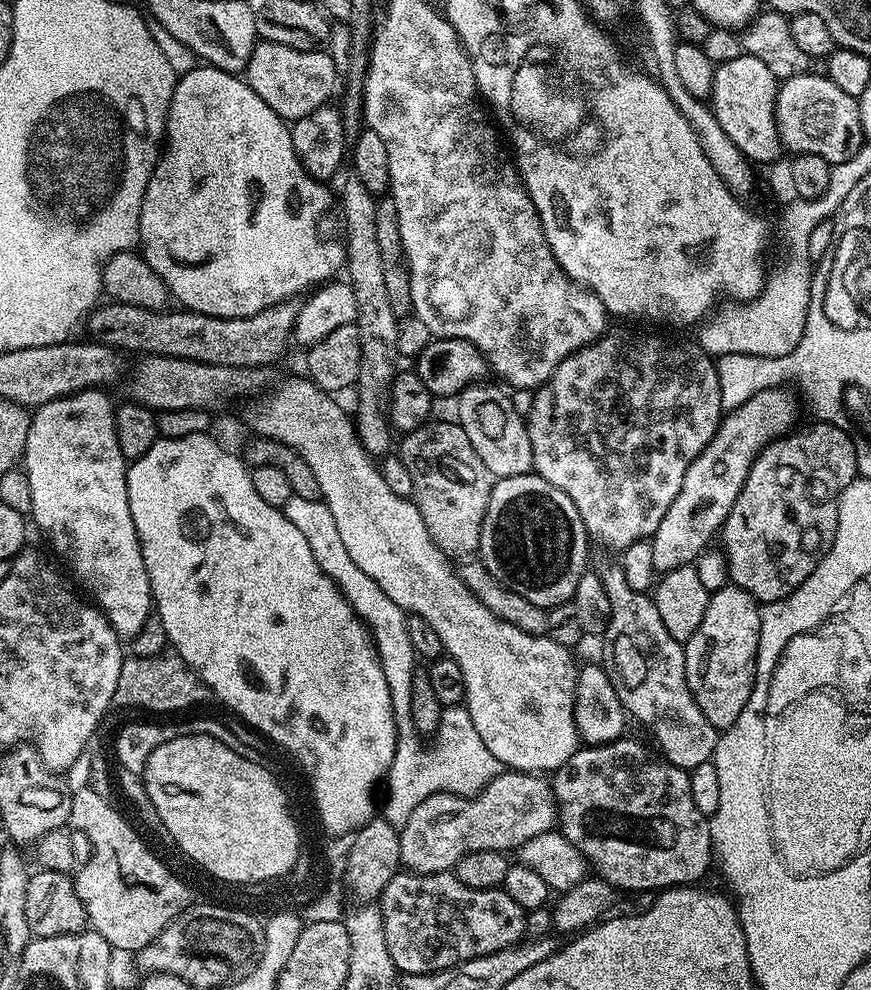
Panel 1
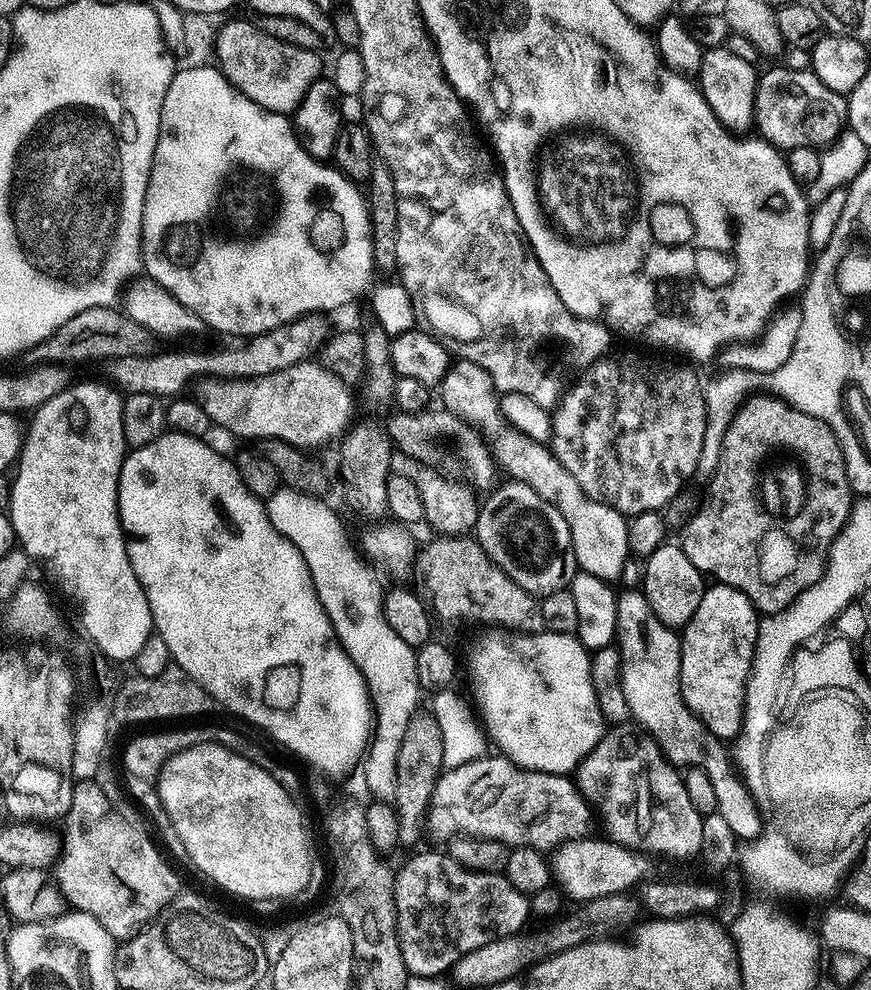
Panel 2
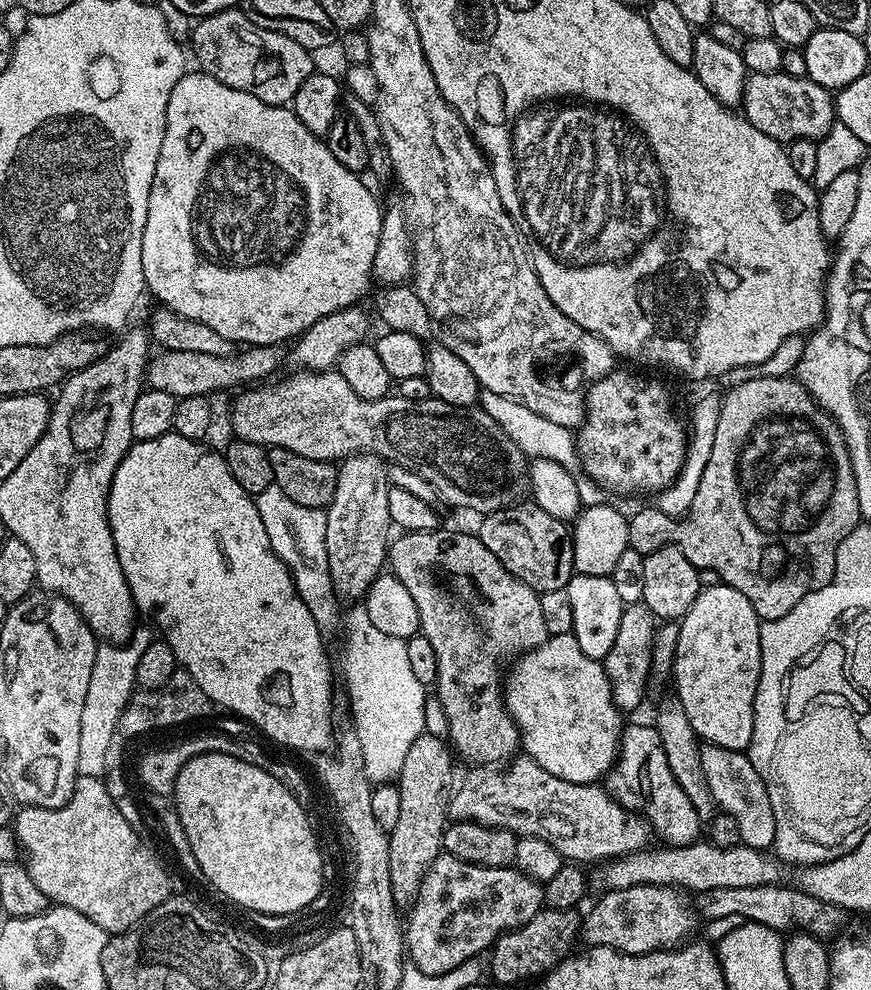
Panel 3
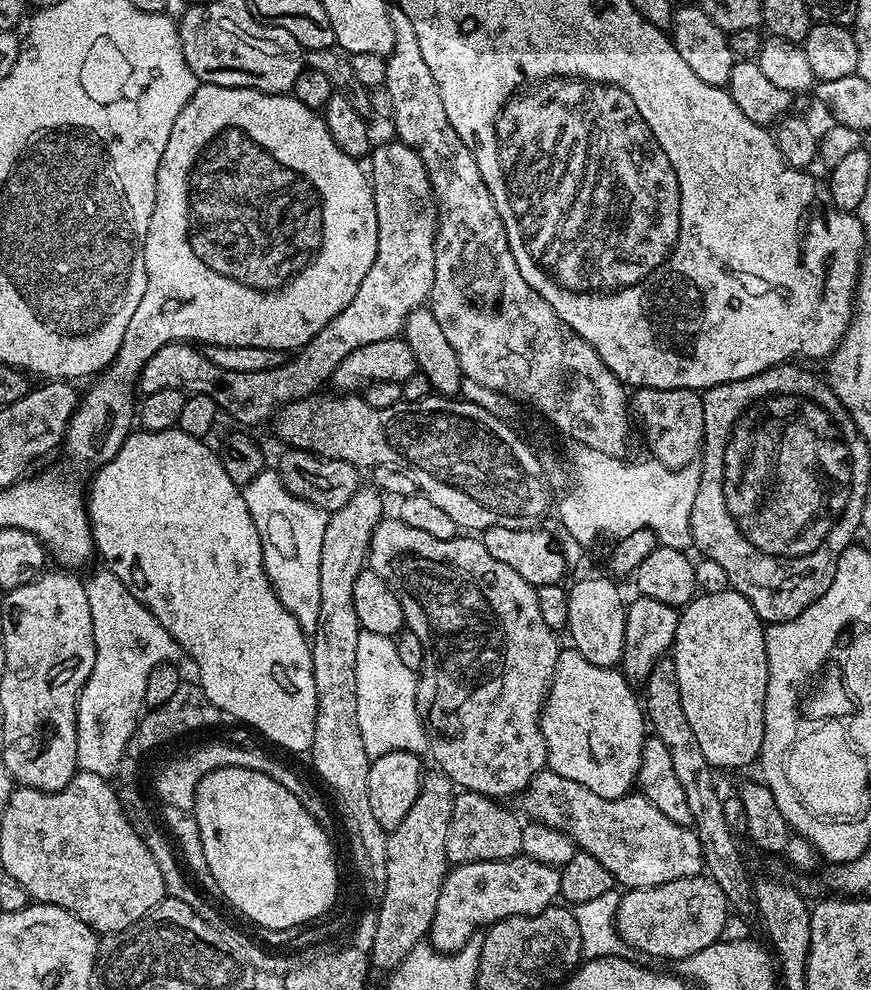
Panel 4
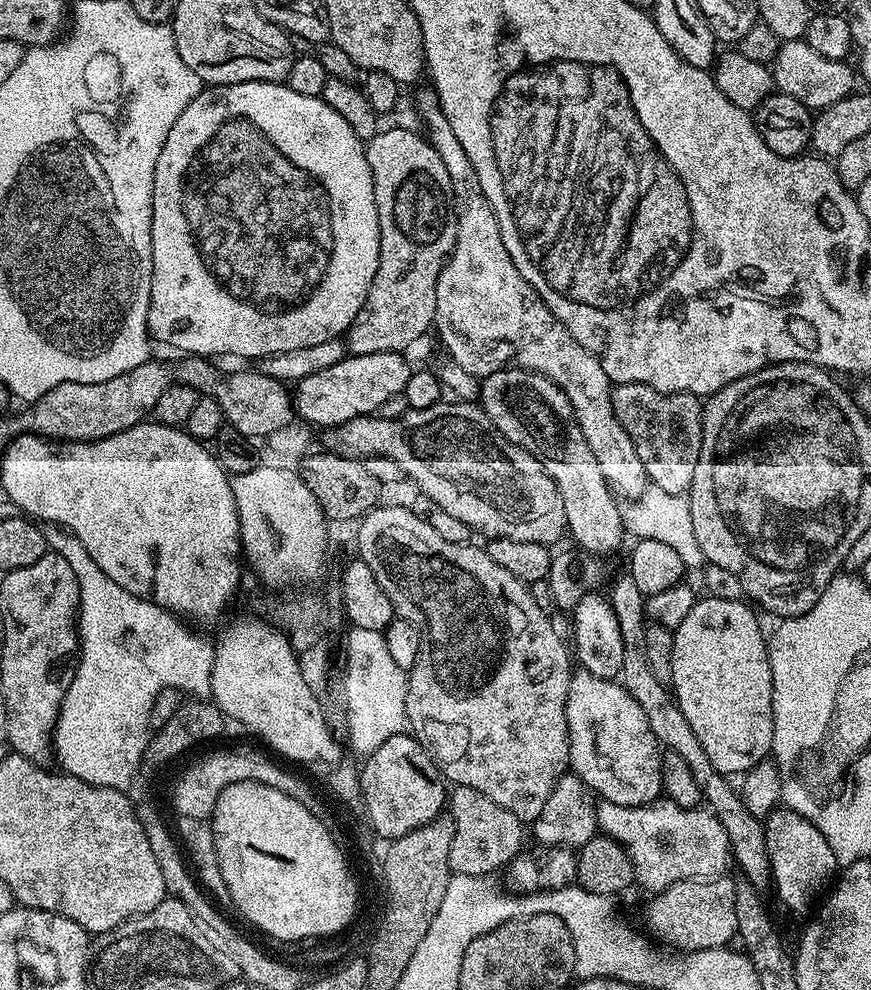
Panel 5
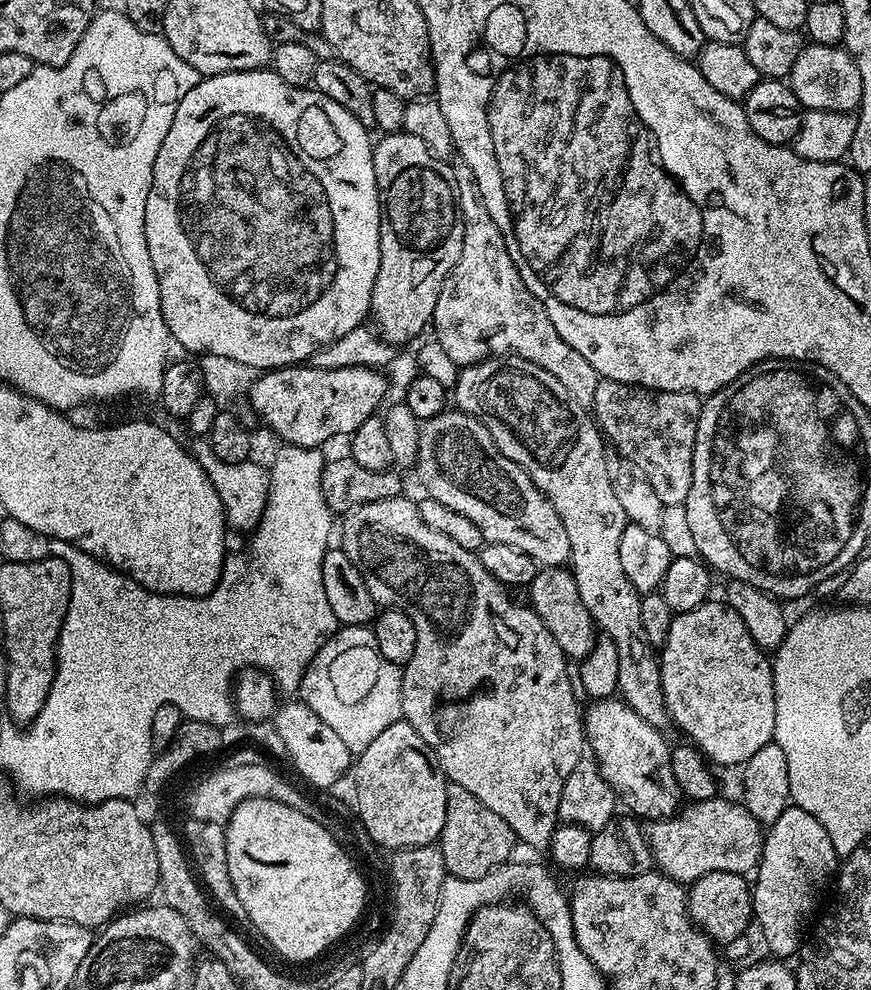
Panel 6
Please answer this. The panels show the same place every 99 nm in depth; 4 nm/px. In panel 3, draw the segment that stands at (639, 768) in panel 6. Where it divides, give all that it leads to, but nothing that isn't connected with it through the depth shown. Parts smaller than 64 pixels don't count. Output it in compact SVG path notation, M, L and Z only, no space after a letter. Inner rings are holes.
M567 632L549 636L547 642L527 653L514 667L508 676L508 689L503 689L502 695L504 705L520 731L523 751L542 766L542 770L554 774L554 778L562 778L571 784L603 781L620 754L620 735L626 727L625 717L612 697L603 663L586 658L576 637Z

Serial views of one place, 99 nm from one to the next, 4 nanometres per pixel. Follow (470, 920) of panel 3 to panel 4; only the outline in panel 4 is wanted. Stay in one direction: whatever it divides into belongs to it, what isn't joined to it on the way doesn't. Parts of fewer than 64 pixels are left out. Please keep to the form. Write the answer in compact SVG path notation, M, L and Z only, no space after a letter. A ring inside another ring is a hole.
M523 854L511 856L508 860L458 864L449 867L448 877L442 882L442 890L438 894L438 906L434 906L434 920L428 930L427 939L435 951L460 952L462 946L472 940L481 930L497 924L499 920L505 920L507 916L538 914L542 910L553 907L559 895L560 869L542 862L534 862L534 858Z

